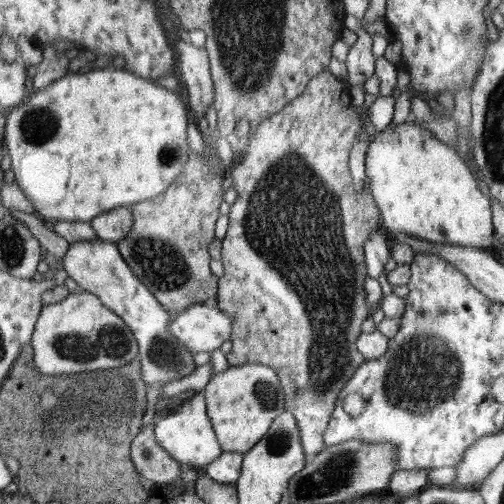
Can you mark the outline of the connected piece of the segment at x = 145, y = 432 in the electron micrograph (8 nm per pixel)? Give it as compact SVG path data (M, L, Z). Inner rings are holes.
M155 420L141 428L137 440L131 444L129 458L141 474L141 478L151 480L155 486L165 486L181 476L181 464L173 460L167 450L163 450L155 438Z

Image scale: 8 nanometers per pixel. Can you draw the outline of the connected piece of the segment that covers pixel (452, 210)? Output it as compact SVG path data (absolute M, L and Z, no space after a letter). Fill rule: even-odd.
M405 120L403 124L395 126L391 122L369 142L365 154L365 180L369 192L373 194L375 204L379 206L381 228L387 234L405 234L409 238L435 246L447 244L447 246L465 246L465 248L495 252L497 242L493 240L491 204L477 188L475 176L469 172L469 166L455 150L435 140L435 136L423 130L419 124Z

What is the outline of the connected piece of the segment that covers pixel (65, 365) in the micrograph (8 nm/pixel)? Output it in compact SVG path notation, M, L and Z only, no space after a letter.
M73 292L65 300L43 306L39 322L31 338L35 368L45 374L77 374L77 372L105 372L127 366L137 354L139 344L127 324L111 308L89 292Z

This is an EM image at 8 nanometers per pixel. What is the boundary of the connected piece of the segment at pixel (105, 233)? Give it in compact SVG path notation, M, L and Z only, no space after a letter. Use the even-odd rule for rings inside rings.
M131 208L109 210L107 214L99 214L99 218L93 218L89 224L91 224L91 228L95 230L95 236L99 236L101 242L115 244L131 232L133 214L131 214Z

